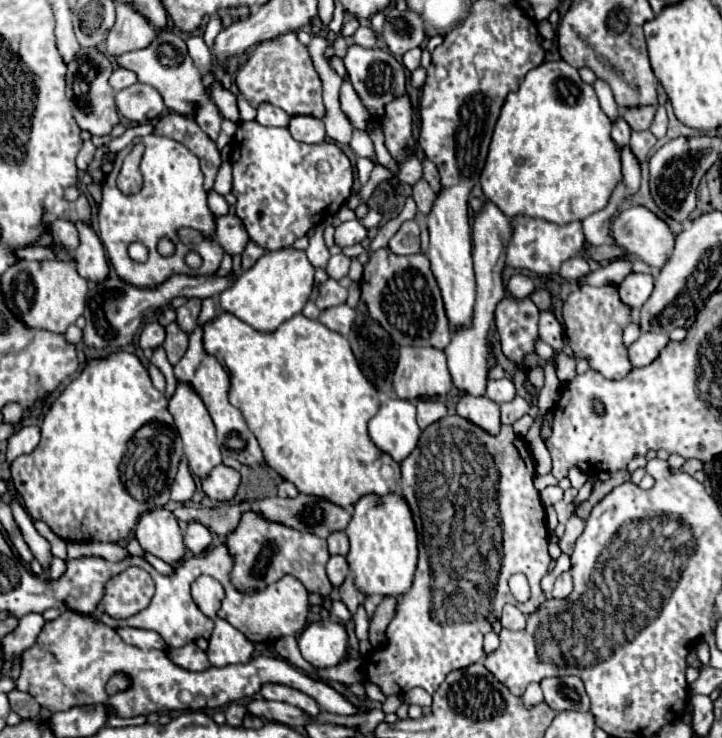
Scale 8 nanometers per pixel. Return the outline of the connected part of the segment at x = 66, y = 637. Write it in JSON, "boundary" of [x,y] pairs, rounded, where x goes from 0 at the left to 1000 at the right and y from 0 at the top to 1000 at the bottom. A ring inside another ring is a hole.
{"boundary":[[[86,828],[80,839],[66,841],[58,852],[58,858],[53,860],[50,871],[44,879],[39,879],[33,885],[33,896],[30,896],[30,909],[28,917],[22,923],[25,936],[42,939],[58,958],[72,961],[75,963],[89,963],[89,961],[100,961],[105,955],[127,955],[127,953],[141,953],[150,955],[150,961],[155,961],[155,969],[163,972],[188,972],[188,969],[205,969],[205,966],[222,966],[222,963],[274,963],[274,961],[305,961],[316,953],[324,950],[335,950],[338,944],[349,944],[360,936],[360,928],[366,925],[391,925],[399,931],[407,931],[413,936],[421,936],[424,942],[429,942],[446,963],[457,963],[457,966],[468,966],[468,969],[490,969],[496,966],[496,961],[479,950],[474,942],[468,942],[460,931],[454,931],[446,923],[435,923],[424,915],[418,915],[410,904],[404,904],[399,896],[393,893],[382,893],[382,890],[349,890],[343,898],[327,898],[327,901],[313,901],[313,904],[291,904],[285,909],[269,912],[269,909],[258,909],[247,901],[241,901],[233,890],[230,882],[219,882],[219,879],[194,879],[186,874],[172,871],[163,858],[152,850],[147,850],[144,844],[139,844],[130,833],[108,833],[100,828]],[[161,909],[172,909],[183,917],[186,928],[177,936],[169,936],[163,942],[150,942],[144,928],[150,923],[150,917],[155,917]],[[260,939],[266,947],[263,950],[252,950],[249,942]]]}

